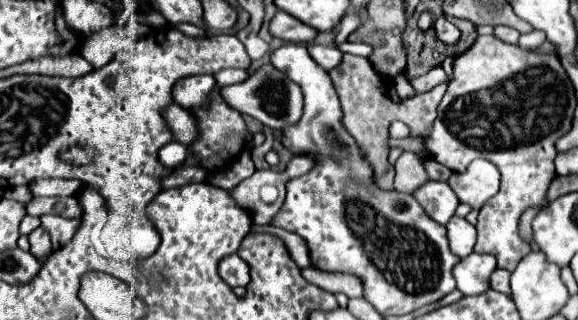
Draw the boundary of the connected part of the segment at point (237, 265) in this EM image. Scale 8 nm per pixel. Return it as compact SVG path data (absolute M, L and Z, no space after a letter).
M236 253L224 257L224 259L218 263L218 273L220 273L220 277L222 277L230 287L236 287L236 285L246 287L248 281L250 281L248 265L246 265Z

